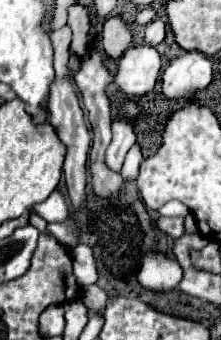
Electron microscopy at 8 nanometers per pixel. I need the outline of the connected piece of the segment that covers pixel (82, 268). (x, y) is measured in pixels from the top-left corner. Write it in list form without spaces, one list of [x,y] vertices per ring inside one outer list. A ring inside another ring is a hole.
[[[78,244],[74,250],[72,250],[72,256],[74,256],[74,276],[76,280],[84,286],[90,286],[90,284],[96,284],[98,282],[98,268],[96,268],[96,258],[94,258],[94,252],[88,244]]]

